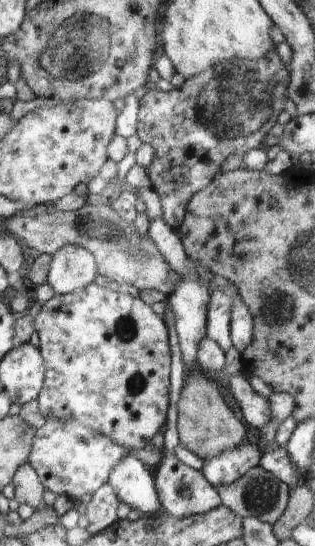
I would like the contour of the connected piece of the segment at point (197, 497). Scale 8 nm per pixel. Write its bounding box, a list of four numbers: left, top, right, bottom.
[153,328,222,519]

